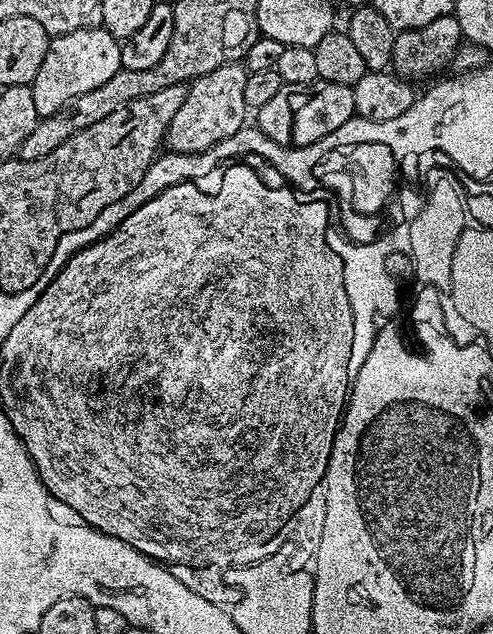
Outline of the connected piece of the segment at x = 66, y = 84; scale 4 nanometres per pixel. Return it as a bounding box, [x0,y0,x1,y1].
[30,25,122,118]

